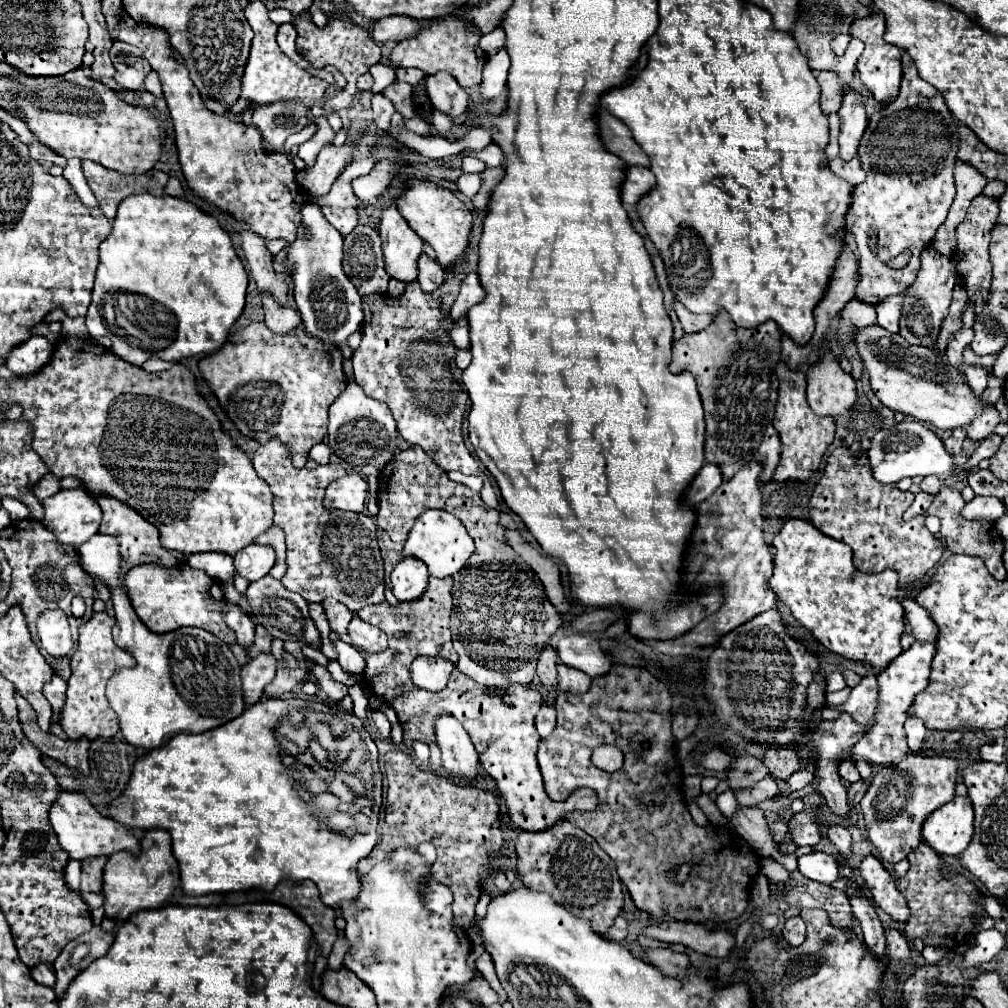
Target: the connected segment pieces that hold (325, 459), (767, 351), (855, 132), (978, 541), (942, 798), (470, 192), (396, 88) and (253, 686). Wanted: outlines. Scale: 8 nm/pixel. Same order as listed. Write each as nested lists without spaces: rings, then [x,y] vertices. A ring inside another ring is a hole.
[[[318,444],[310,450],[310,458],[319,465],[326,465],[330,461],[332,451],[326,444]]]
[[[720,312],[704,332],[684,334],[682,340],[672,344],[670,370],[674,374],[686,370],[698,382],[698,392],[706,412],[704,460],[716,464],[724,480],[730,480],[750,462],[764,466],[762,476],[758,476],[762,484],[772,480],[780,456],[780,438],[772,426],[778,392],[778,358],[780,330],[772,320],[746,330],[738,328],[724,312]]]
[[[850,90],[844,96],[842,108],[838,112],[840,116],[840,158],[842,160],[850,160],[858,154],[858,144],[860,138],[868,126],[868,118],[866,118],[866,110],[864,110],[864,100],[858,92]]]
[[[942,488],[930,508],[928,508],[928,514],[934,514],[940,518],[940,534],[942,538],[946,540],[946,548],[954,554],[970,554],[970,556],[978,556],[986,562],[986,568],[988,572],[996,578],[996,580],[1006,580],[1006,570],[1004,570],[1004,562],[1002,562],[1002,538],[998,536],[996,528],[992,522],[976,522],[976,520],[962,520],[960,516],[960,510],[966,502],[962,500],[962,494],[956,490],[956,488]]]
[[[906,756],[902,762],[882,768],[866,796],[862,798],[862,814],[872,844],[886,862],[904,860],[918,844],[922,822],[940,806],[956,796],[958,762],[950,756]]]
[[[464,174],[456,182],[458,192],[462,192],[466,198],[472,198],[480,190],[480,174]]]
[[[394,80],[390,86],[382,90],[382,94],[394,104],[396,112],[400,112],[404,118],[416,116],[416,110],[412,106],[412,86],[400,80]]]
[[[260,654],[242,668],[242,694],[246,704],[260,702],[264,686],[272,682],[274,674],[276,674],[276,658],[270,654]]]

